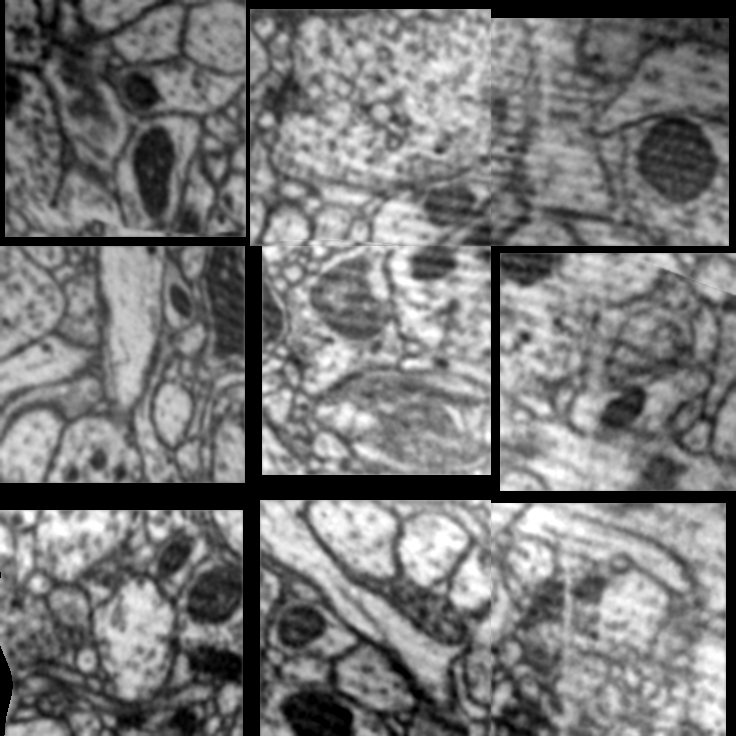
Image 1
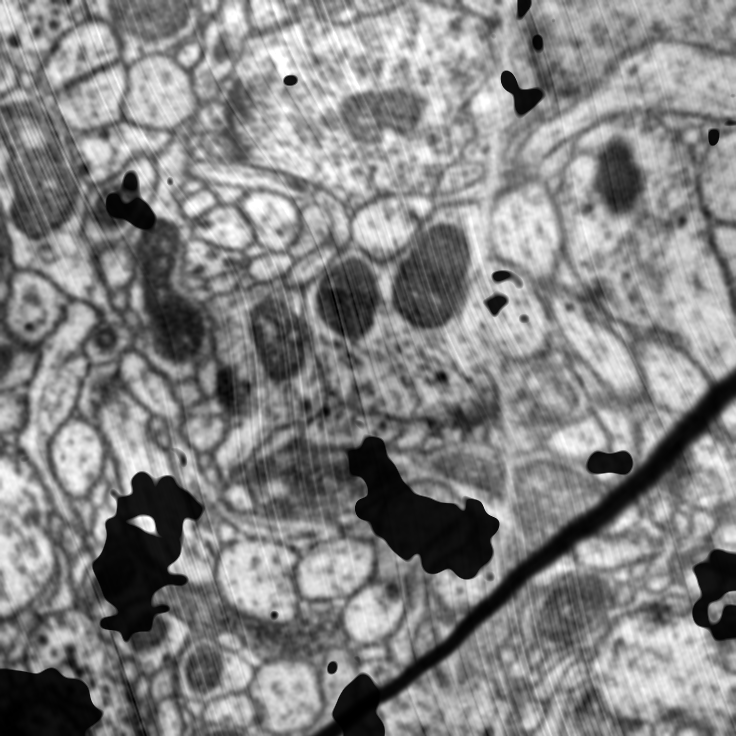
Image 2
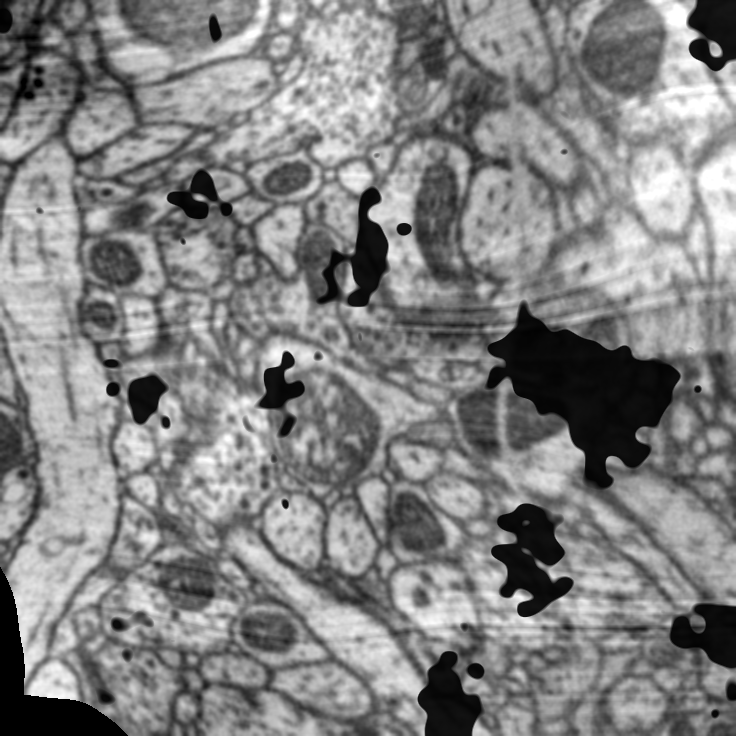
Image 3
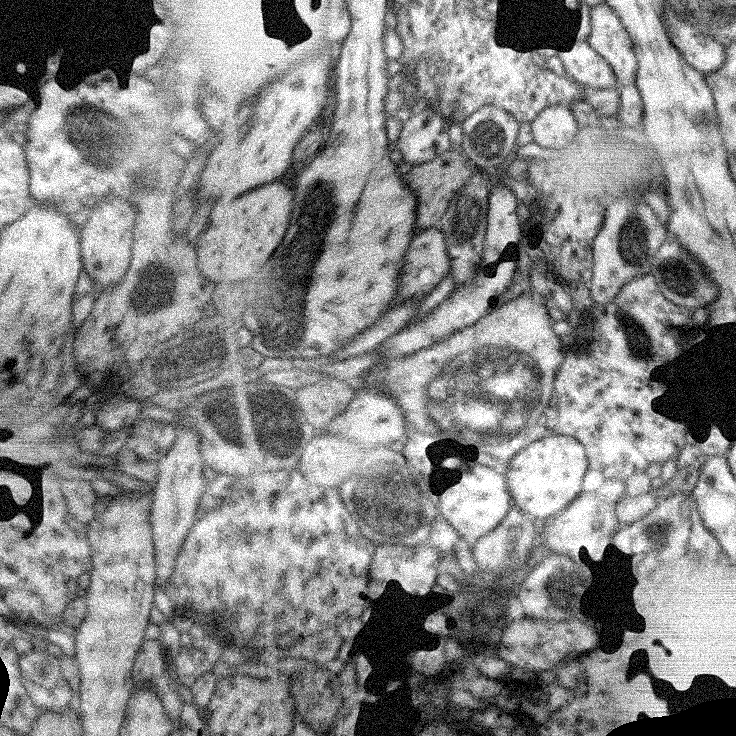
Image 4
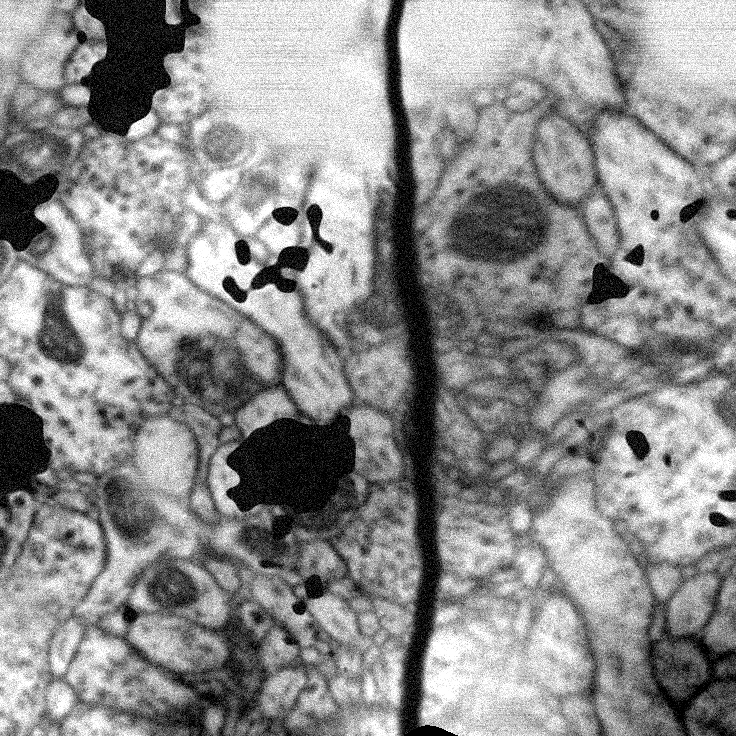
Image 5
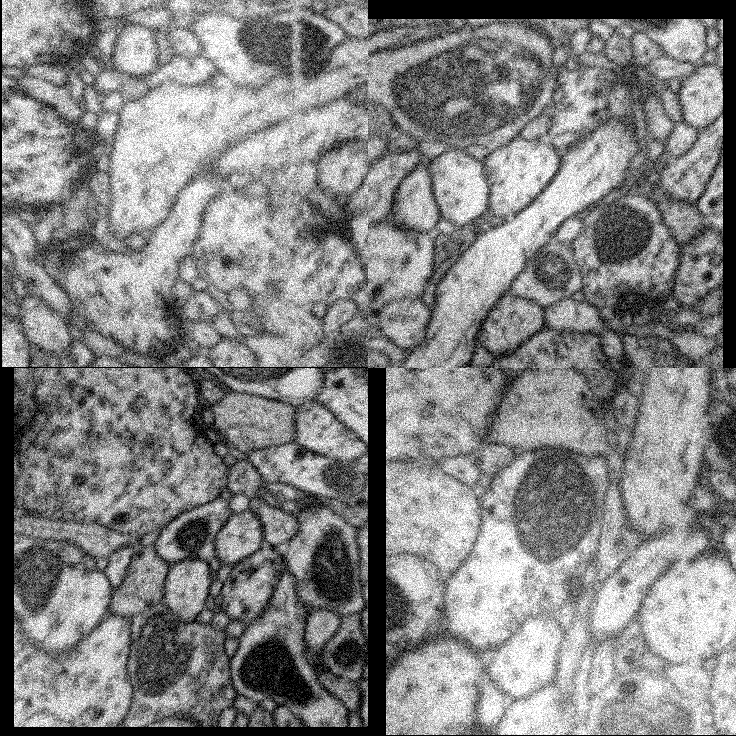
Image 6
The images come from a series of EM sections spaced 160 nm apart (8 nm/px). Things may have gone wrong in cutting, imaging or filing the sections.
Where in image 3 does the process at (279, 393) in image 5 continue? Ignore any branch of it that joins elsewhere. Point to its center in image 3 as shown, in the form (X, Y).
(373, 496)

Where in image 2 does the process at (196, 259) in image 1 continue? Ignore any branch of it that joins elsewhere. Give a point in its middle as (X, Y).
(114, 259)

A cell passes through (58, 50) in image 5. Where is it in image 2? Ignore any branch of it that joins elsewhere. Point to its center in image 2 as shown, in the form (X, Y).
(95, 104)

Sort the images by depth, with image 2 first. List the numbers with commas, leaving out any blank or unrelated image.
2, 1, 6, 3, 4, 5

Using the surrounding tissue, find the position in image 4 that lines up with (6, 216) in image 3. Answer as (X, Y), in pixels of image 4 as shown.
(711, 131)

